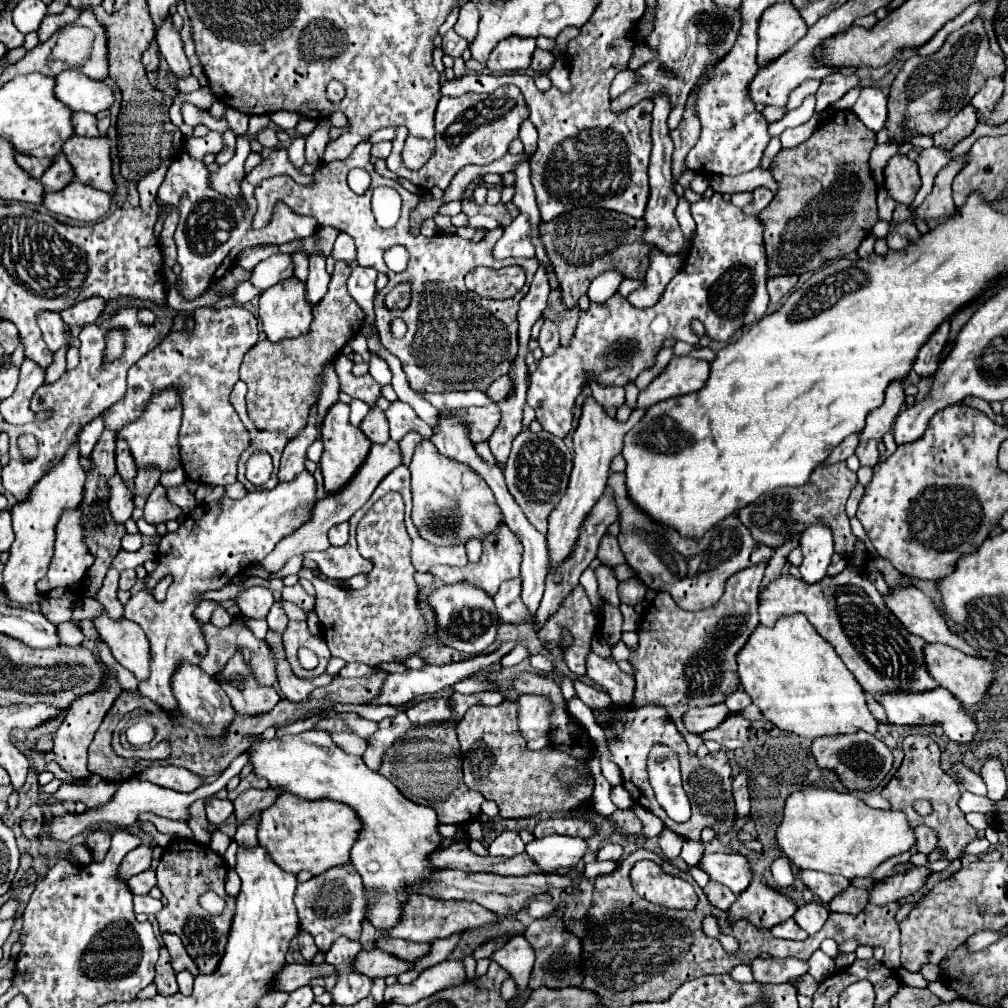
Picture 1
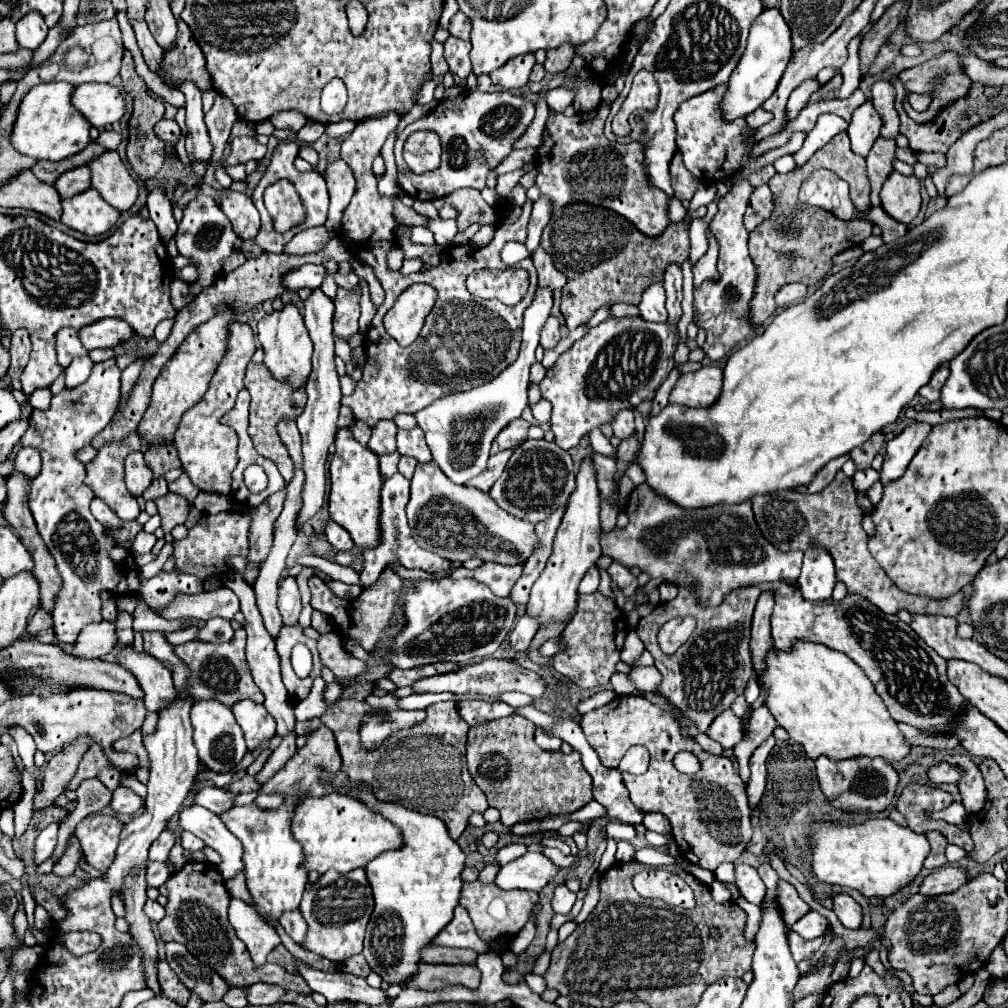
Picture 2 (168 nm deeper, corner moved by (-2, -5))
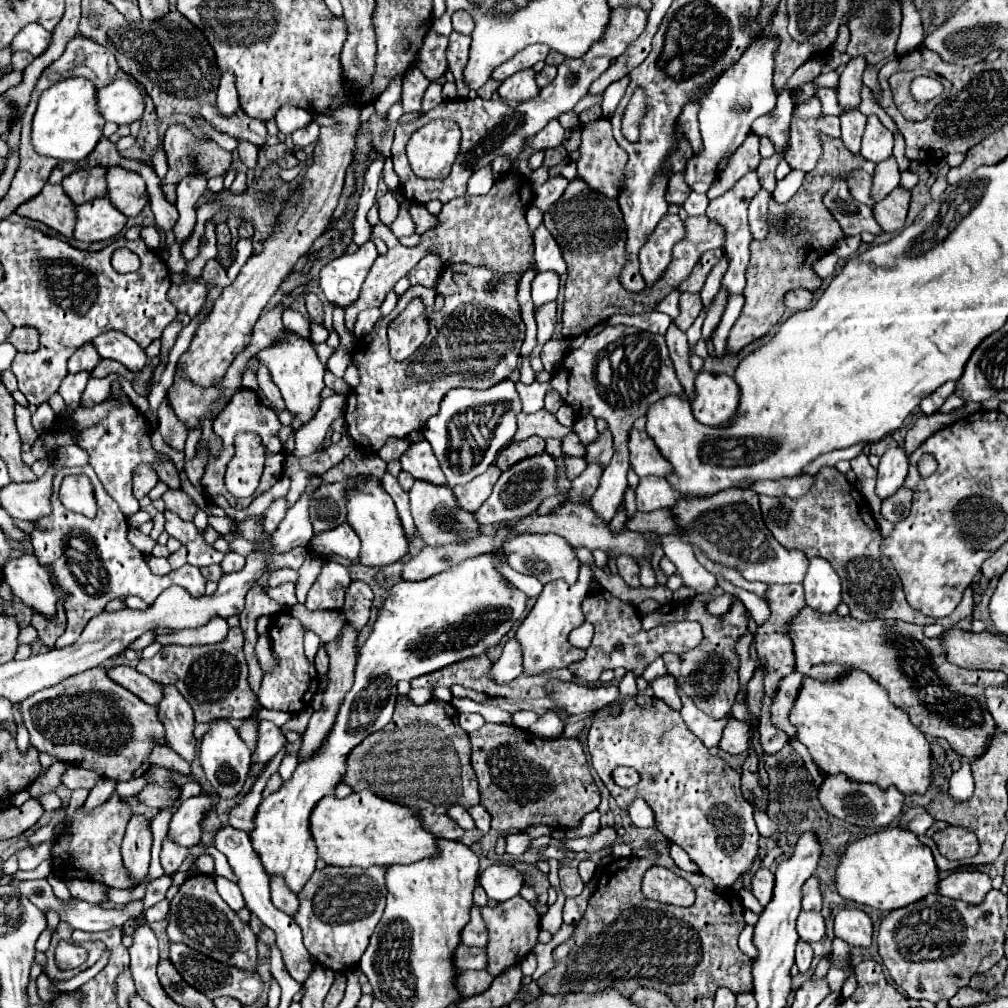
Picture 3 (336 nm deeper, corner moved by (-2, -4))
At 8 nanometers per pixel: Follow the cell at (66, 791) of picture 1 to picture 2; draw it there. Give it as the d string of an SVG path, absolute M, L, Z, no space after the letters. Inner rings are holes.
M118 787L118 789L112 791L112 799L110 799L110 805L108 805L110 811L134 815L134 813L140 811L140 807L142 807L142 799L132 789Z

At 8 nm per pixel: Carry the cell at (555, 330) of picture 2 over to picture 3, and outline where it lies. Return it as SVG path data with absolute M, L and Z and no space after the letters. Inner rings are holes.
M548 302L536 308L534 318L538 322L538 344L542 346L552 338L552 332L556 328L556 302Z

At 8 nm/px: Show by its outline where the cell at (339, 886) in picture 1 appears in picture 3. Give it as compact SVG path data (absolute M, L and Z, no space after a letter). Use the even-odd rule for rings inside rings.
M326 866L324 870L316 870L312 874L312 878L308 880L308 884L304 884L304 888L298 894L300 906L296 910L296 916L292 916L296 920L296 924L300 926L302 934L304 934L304 946L310 952L310 956L334 970L334 972L350 972L362 958L362 954L368 948L368 940L376 928L376 924L380 922L380 916L384 912L386 906L386 880L384 880L384 872L386 868L380 866L372 866L372 868L336 868L336 866Z

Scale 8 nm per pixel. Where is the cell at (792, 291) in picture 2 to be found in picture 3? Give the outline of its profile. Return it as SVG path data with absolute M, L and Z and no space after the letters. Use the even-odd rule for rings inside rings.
M798 288L798 290L792 290L792 292L786 294L784 304L786 304L786 308L790 308L794 312L800 312L804 308L810 308L812 306L812 300L814 300L814 294L812 292L808 292L804 288Z

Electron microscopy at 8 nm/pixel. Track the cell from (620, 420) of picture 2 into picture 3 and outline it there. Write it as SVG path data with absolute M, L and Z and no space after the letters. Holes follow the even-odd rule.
M632 428L628 446L632 468L640 478L644 476L666 478L668 472L672 472L672 466L668 464L668 460L664 460L664 456L660 456L660 450L646 432L638 432L636 428Z

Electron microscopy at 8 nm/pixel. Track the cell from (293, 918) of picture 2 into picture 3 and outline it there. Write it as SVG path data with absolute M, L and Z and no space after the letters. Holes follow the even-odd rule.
M270 880L270 892L272 892L272 902L278 910L290 916L298 910L298 898L294 892L288 892L288 886L284 884L284 880Z

